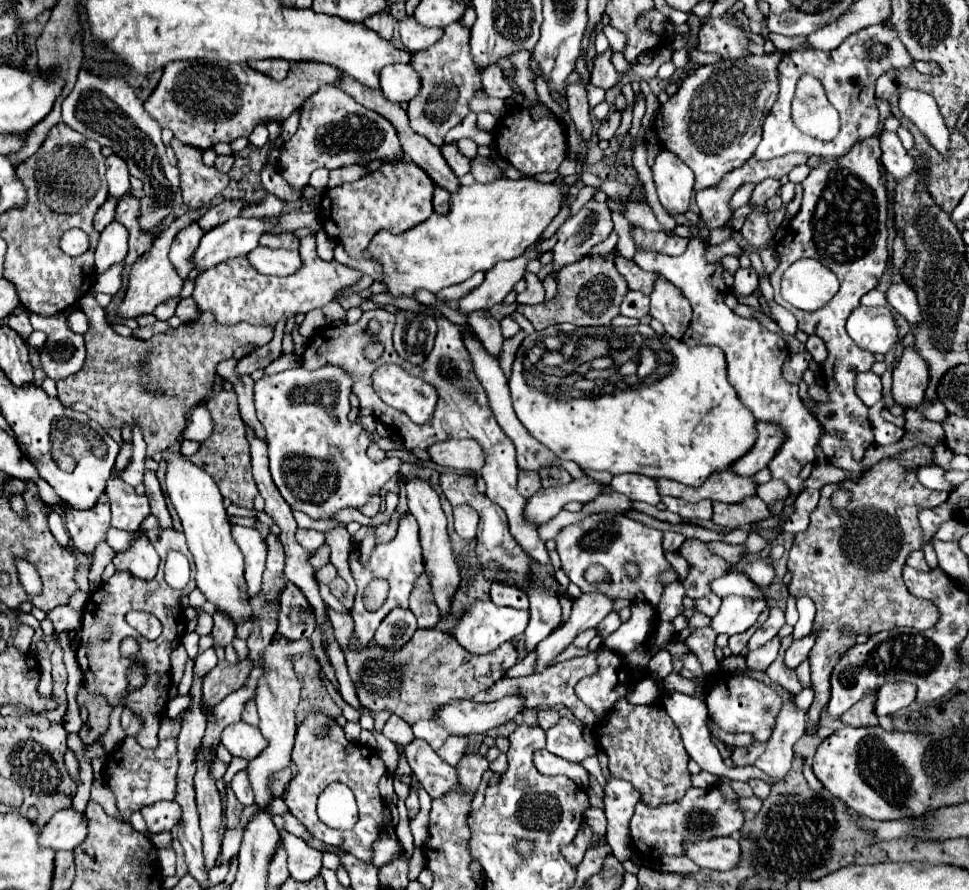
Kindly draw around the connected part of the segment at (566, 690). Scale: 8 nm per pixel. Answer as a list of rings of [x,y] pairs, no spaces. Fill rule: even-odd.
[[[586,652],[584,656],[580,658],[570,658],[566,662],[558,662],[550,668],[546,668],[544,672],[538,672],[538,674],[532,674],[532,676],[524,676],[524,678],[502,678],[498,680],[492,688],[480,692],[478,696],[472,696],[470,700],[472,702],[494,702],[498,700],[500,696],[506,696],[506,694],[512,694],[512,692],[522,692],[524,700],[526,700],[526,708],[554,708],[554,706],[566,706],[572,710],[574,718],[578,722],[582,722],[584,726],[588,728],[594,728],[598,726],[600,718],[590,710],[590,708],[584,708],[584,704],[578,700],[578,696],[574,694],[574,686],[580,678],[588,676],[588,674],[594,674],[598,670],[598,662],[596,662],[596,652]]]

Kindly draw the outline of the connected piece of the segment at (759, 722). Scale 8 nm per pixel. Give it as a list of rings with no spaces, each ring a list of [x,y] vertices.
[[[722,672],[710,678],[710,686],[712,686],[710,694],[706,696],[710,720],[714,720],[722,730],[732,734],[748,732],[756,742],[766,742],[770,738],[776,722],[776,714],[782,706],[782,697],[775,690],[752,678],[722,674]]]

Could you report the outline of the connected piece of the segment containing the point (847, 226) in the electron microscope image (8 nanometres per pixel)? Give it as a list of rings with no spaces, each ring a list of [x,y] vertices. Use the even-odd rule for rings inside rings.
[[[876,136],[858,142],[848,156],[842,156],[832,162],[822,162],[824,166],[814,168],[814,176],[808,176],[802,182],[804,196],[798,214],[790,220],[790,234],[784,236],[776,244],[776,252],[780,258],[780,266],[770,276],[770,284],[774,288],[774,300],[790,310],[796,320],[798,328],[806,334],[816,334],[826,342],[828,358],[822,364],[824,386],[828,392],[828,402],[814,402],[812,410],[818,422],[828,430],[824,438],[820,438],[820,448],[826,454],[830,464],[848,472],[850,480],[862,478],[862,458],[866,448],[874,442],[874,434],[868,422],[868,408],[866,404],[854,394],[854,378],[858,372],[870,370],[874,364],[874,356],[868,350],[862,350],[854,344],[854,340],[846,332],[846,320],[852,310],[860,306],[860,298],[870,292],[880,276],[886,270],[888,250],[886,250],[886,220],[888,220],[888,196],[886,196],[886,178],[882,176],[880,164],[880,142]],[[838,168],[838,172],[846,176],[832,176],[830,172]],[[800,258],[816,258],[824,266],[828,266],[840,280],[838,296],[834,296],[828,306],[816,312],[804,312],[792,308],[780,296],[780,272],[784,272],[790,264]],[[838,430],[844,432],[844,440],[834,438],[830,432]]]

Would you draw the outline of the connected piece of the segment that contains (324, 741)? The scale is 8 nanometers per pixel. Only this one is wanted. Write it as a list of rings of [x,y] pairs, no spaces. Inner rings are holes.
[[[322,712],[310,714],[306,718],[306,722],[298,728],[296,734],[296,742],[292,748],[292,760],[298,766],[298,774],[294,780],[290,780],[290,790],[284,798],[288,810],[302,822],[302,826],[318,840],[330,844],[330,846],[338,846],[350,854],[354,854],[358,860],[372,864],[372,844],[380,838],[382,832],[382,818],[384,818],[384,800],[378,792],[378,782],[380,778],[386,774],[386,766],[382,762],[380,756],[374,756],[372,752],[366,754],[366,758],[350,758],[350,754],[344,752],[344,748],[348,746],[348,740],[344,736],[342,726],[336,724],[334,718],[324,716]],[[324,724],[330,724],[330,734],[326,738],[316,738],[316,730],[322,728]],[[332,782],[340,782],[346,784],[348,788],[352,788],[356,802],[358,802],[358,810],[360,810],[360,818],[356,822],[356,826],[348,832],[340,832],[340,830],[332,830],[326,824],[320,822],[318,814],[316,814],[316,800],[322,794],[322,790],[332,784]]]

